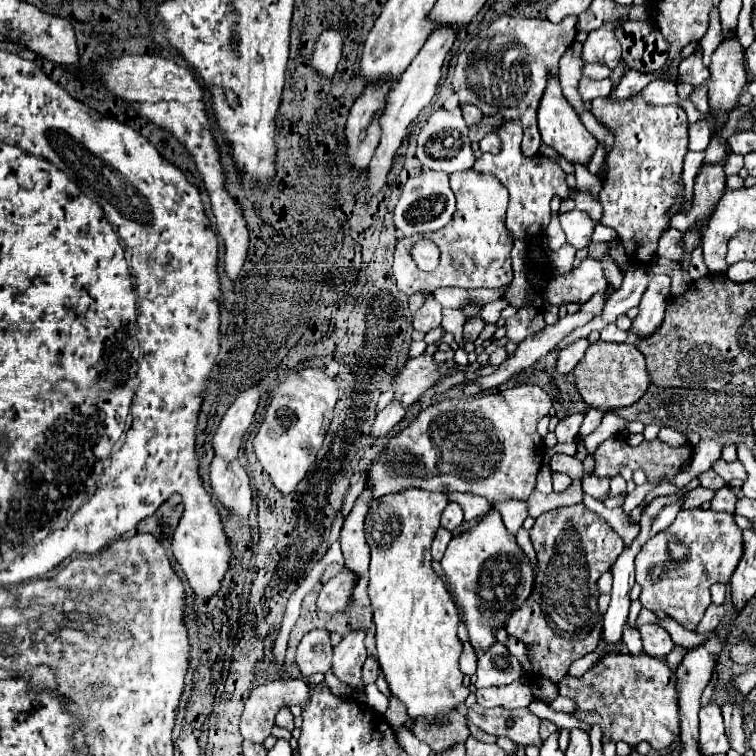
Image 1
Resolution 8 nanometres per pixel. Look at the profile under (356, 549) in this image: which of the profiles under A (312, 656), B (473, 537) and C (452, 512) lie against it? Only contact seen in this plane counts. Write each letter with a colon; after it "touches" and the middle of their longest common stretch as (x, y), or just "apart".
A: apart
B: apart
C: apart

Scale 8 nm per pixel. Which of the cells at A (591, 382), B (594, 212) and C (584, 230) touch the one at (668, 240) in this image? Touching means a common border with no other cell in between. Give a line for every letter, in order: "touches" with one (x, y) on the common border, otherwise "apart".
A: apart
B: apart
C: apart

